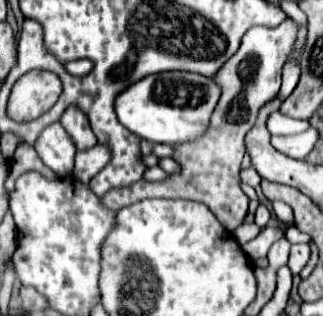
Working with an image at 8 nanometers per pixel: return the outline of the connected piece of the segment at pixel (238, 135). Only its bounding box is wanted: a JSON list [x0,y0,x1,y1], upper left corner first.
[102,19,298,231]

